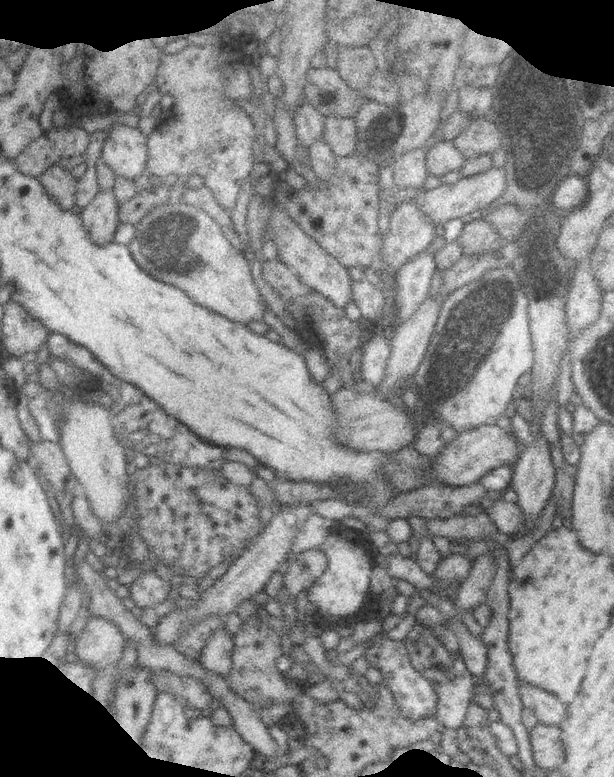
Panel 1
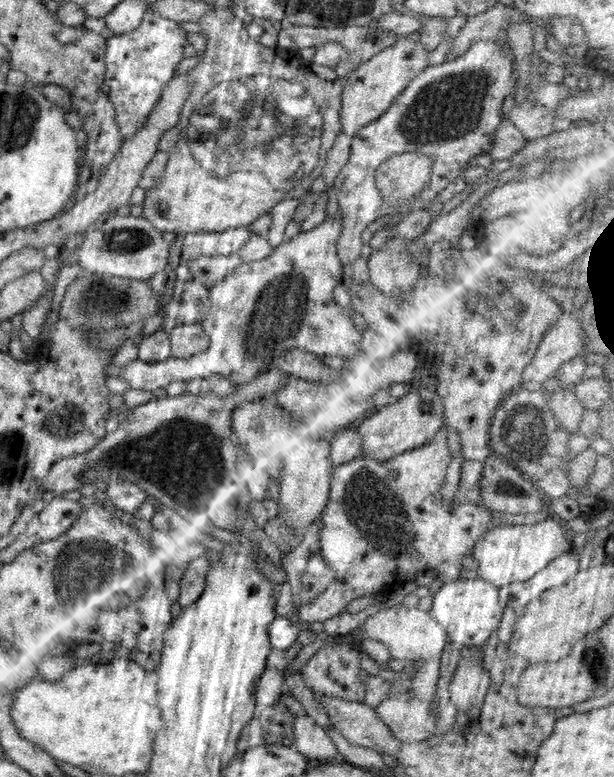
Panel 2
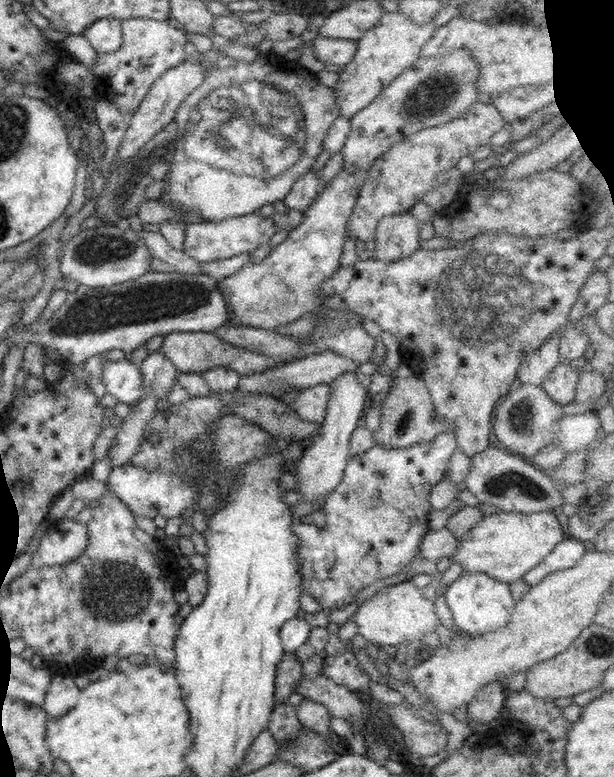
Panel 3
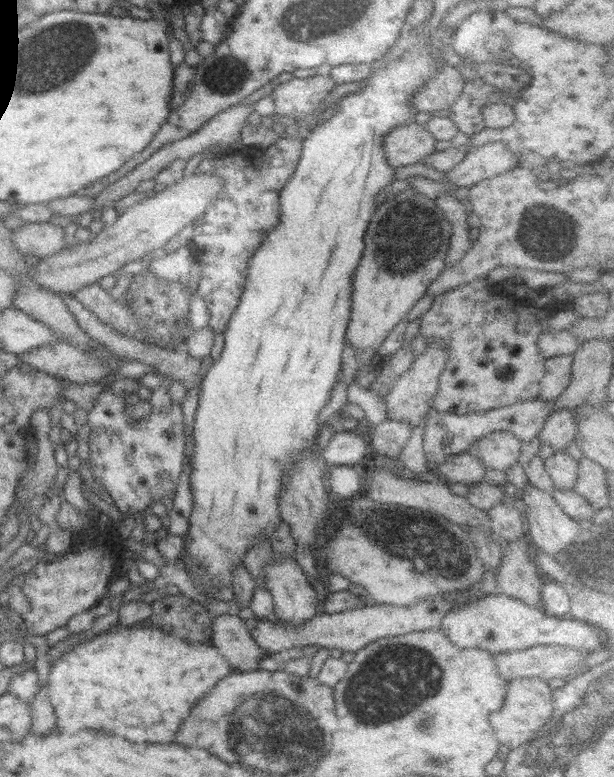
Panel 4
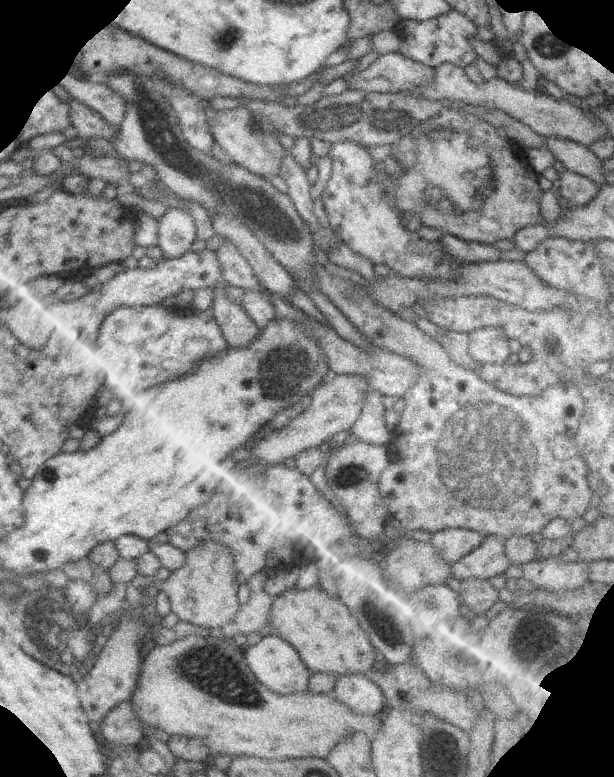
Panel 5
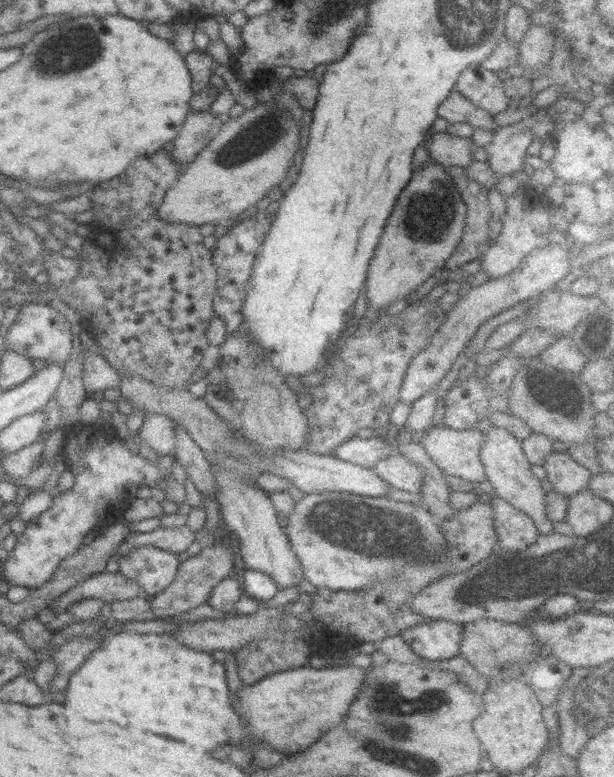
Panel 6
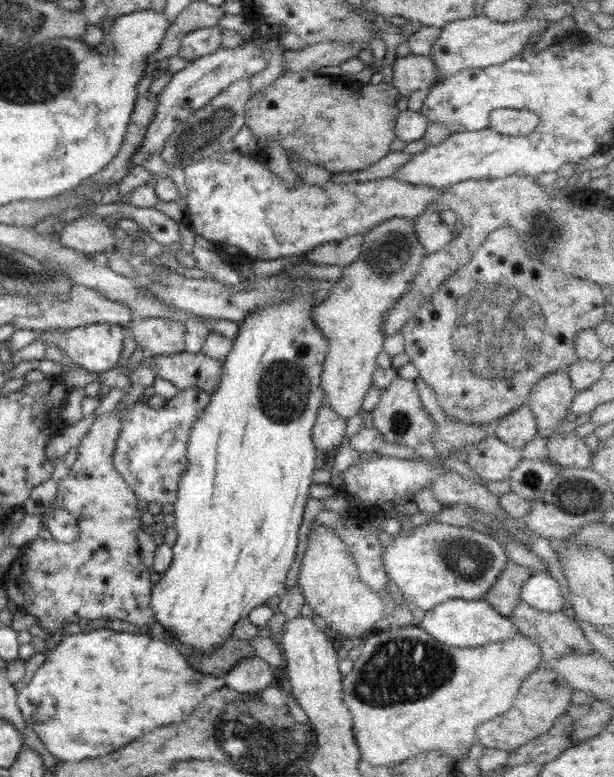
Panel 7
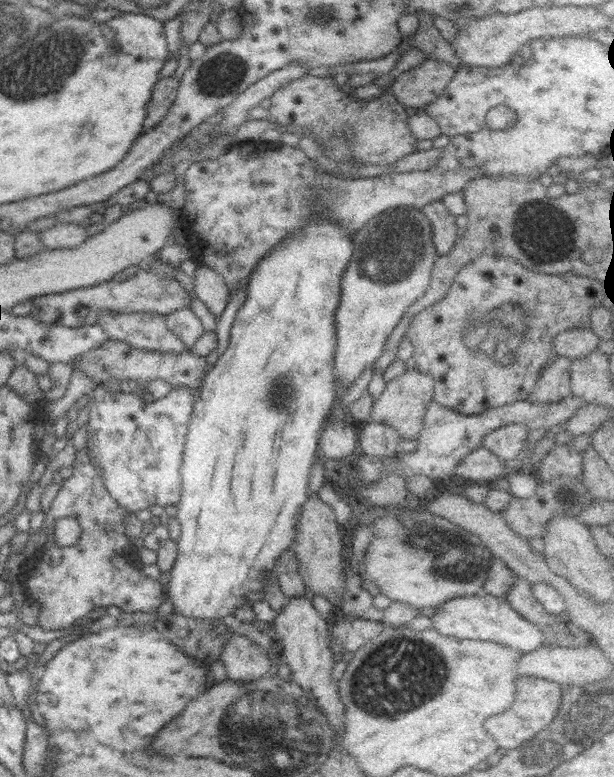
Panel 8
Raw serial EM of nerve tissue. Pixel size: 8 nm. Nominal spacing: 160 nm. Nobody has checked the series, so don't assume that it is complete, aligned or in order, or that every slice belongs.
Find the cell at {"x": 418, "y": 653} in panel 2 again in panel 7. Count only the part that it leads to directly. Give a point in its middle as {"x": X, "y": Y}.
{"x": 331, "y": 585}

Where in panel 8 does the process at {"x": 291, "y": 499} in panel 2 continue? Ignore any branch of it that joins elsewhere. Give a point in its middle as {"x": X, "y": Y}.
{"x": 394, "y": 254}

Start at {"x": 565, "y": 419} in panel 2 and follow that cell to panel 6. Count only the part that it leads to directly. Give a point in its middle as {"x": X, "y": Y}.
{"x": 564, "y": 355}

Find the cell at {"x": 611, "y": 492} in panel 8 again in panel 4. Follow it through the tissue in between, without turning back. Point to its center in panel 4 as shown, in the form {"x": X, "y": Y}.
{"x": 592, "y": 485}

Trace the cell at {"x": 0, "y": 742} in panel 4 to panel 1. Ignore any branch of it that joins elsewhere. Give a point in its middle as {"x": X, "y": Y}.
{"x": 546, "y": 740}

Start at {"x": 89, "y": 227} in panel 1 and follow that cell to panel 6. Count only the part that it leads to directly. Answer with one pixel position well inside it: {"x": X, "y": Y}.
{"x": 446, "y": 149}

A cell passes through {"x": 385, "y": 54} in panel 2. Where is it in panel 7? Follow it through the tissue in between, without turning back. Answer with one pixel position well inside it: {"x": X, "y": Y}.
{"x": 480, "y": 42}

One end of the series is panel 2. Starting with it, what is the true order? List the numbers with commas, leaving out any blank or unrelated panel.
2, 3, 5, 7, 8, 4, 1, 6

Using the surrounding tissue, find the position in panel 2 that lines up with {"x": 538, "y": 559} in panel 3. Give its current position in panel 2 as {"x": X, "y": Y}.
{"x": 531, "y": 570}

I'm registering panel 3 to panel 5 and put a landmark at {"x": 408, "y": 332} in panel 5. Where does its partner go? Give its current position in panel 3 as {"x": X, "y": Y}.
{"x": 340, "y": 274}

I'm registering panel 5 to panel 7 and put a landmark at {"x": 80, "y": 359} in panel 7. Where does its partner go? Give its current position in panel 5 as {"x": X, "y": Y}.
{"x": 143, "y": 219}

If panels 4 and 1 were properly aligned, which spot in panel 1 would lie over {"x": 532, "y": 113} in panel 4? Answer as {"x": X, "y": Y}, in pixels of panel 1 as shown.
{"x": 88, "y": 108}

